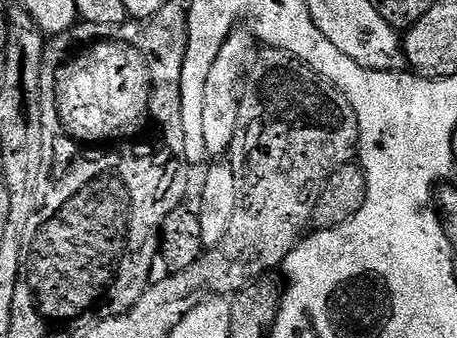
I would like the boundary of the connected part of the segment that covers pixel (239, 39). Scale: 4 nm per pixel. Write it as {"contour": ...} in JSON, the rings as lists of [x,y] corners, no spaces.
{"contour":[[[238,27],[221,42],[219,55],[213,57],[211,71],[207,75],[207,88],[203,90],[206,104],[203,106],[203,139],[207,142],[209,157],[221,159],[233,148],[235,131],[239,127],[239,90],[247,73],[247,66],[254,56],[255,37],[248,28]]]}

